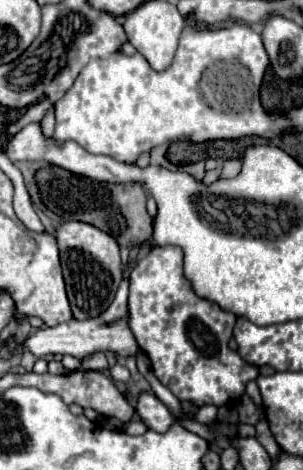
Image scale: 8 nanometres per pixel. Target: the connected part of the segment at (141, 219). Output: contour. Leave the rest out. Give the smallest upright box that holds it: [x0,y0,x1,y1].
[37,166,153,248]

